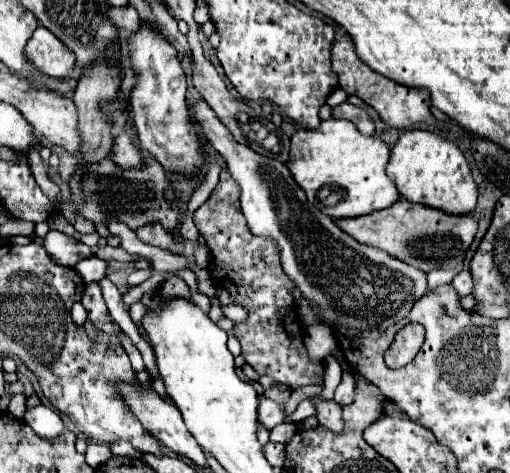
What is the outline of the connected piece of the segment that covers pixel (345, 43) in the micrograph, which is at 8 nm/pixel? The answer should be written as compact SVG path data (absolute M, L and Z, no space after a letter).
M344 35L342 39L334 41L332 43L332 69L334 73L338 75L340 79L340 87L346 91L346 93L354 93L358 95L364 103L368 103L370 107L374 107L382 121L390 127L410 127L418 121L424 121L424 123L434 123L434 117L430 113L430 95L428 91L420 91L420 89L410 89L410 87L404 87L392 79L386 79L382 75L378 75L376 71L372 71L366 63L362 63L356 53L354 53L354 43L348 35Z

